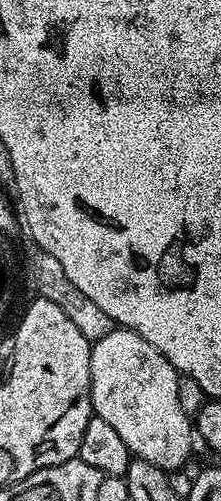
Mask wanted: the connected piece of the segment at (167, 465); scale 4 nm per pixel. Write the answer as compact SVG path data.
M120 327L92 342L89 366L94 414L123 438L130 454L136 460L155 463L155 467L166 471L184 470L193 453L195 425L181 402L177 368L155 351L147 339Z

